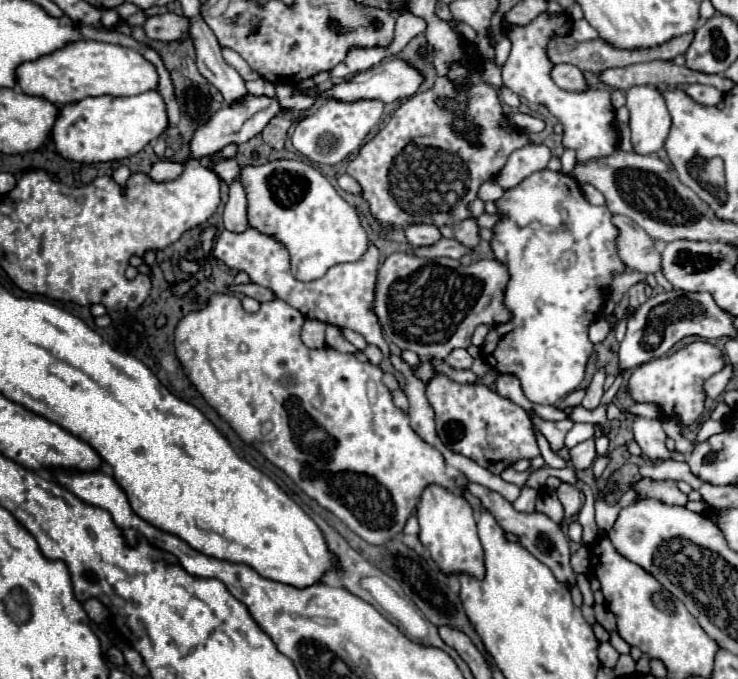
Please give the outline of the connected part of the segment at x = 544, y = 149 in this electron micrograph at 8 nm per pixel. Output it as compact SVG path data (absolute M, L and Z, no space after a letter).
M526 144L508 156L508 162L494 178L502 188L520 184L532 172L544 170L550 160L550 148L544 144Z

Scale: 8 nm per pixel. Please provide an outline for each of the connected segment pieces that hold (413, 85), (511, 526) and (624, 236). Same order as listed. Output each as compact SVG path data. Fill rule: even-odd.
M392 58L384 64L372 66L366 72L360 72L356 76L352 76L350 80L344 80L340 84L334 84L332 88L328 88L324 92L324 96L328 100L340 100L340 102L356 102L356 100L380 100L384 104L396 102L396 100L406 100L410 96L416 94L416 90L422 84L422 76L418 74L418 70L414 70L412 66L408 66L404 60L400 58Z
M468 484L468 492L482 502L482 506L496 518L496 522L502 526L504 532L514 534L518 538L516 542L520 546L524 546L524 550L528 550L536 560L540 560L542 564L546 564L560 582L564 582L566 586L574 586L576 584L576 574L570 568L570 546L568 546L570 540L566 538L566 534L562 532L562 528L556 522L552 522L542 512L532 512L532 514L518 512L498 492L492 492L492 490L488 490L488 488L480 486L480 484Z
M612 216L612 224L620 230L618 236L618 256L620 260L636 272L656 274L660 272L660 250L658 244L636 226L630 218Z

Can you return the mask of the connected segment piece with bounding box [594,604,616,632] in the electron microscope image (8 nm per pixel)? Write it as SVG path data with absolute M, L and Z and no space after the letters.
M594 604L594 612L596 612L596 620L610 632L610 630L616 630L616 622L614 622L614 616L612 612L606 610L606 606L602 604Z

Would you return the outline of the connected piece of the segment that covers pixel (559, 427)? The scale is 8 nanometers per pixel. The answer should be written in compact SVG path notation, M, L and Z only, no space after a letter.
M530 412L530 418L540 428L540 432L548 438L548 442L550 442L550 446L552 446L554 452L558 452L560 448L564 448L564 438L566 438L568 430L574 426L574 422L570 418L560 420L560 422L544 422L536 414L532 414L532 412Z

